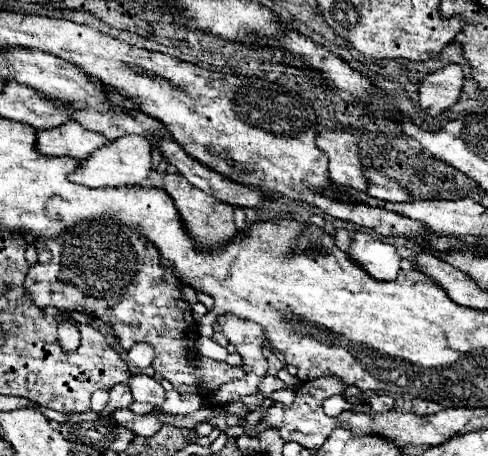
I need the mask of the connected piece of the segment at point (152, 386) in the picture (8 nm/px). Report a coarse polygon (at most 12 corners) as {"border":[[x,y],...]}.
{"border":[[148,374],[128,380],[134,402],[164,402],[164,388]]}

